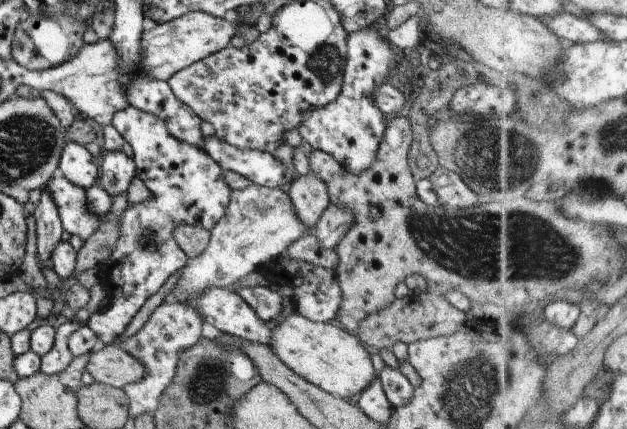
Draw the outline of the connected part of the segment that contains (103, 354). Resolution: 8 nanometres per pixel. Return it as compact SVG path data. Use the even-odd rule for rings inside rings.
M111 344L88 355L85 371L98 383L124 389L146 375L144 365L120 345Z

